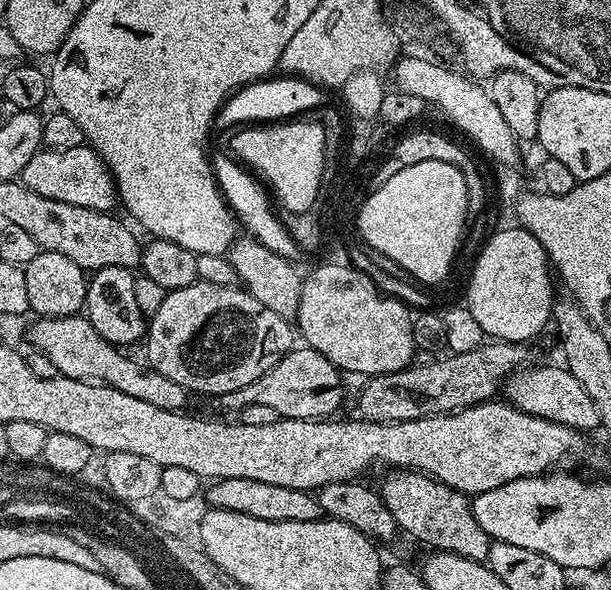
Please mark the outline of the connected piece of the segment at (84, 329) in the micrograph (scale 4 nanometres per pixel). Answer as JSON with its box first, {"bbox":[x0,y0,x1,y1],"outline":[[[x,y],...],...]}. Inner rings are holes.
{"bbox":[32,314,190,411],"outline":[[[80,314],[36,320],[32,326],[32,342],[48,357],[57,375],[113,386],[118,392],[126,392],[126,396],[146,400],[146,404],[154,404],[158,408],[183,411],[187,407],[184,405],[190,398],[190,391],[182,384],[170,380],[170,376],[162,376],[162,372],[143,361],[140,363],[127,358],[123,349],[110,345],[102,336],[98,336],[94,324]]]}

